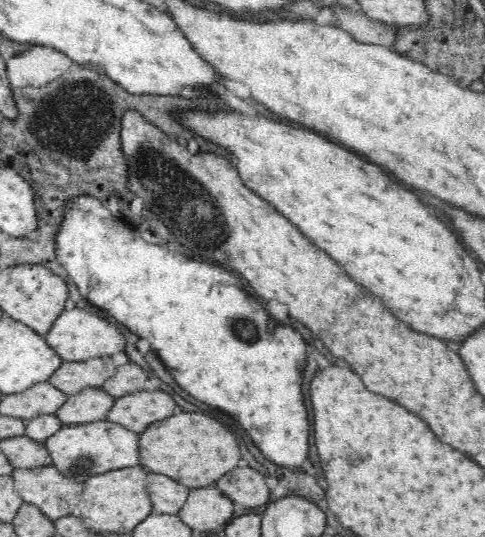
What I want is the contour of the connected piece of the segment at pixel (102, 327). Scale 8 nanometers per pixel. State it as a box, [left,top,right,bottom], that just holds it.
[44,306,127,362]

